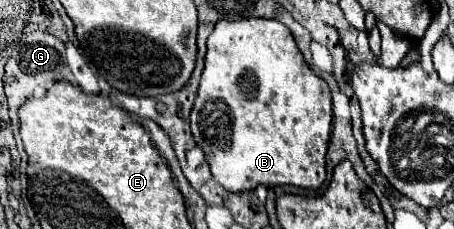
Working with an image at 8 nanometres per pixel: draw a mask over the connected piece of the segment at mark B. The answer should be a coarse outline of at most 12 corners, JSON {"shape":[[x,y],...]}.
{"shape":[[274,19],[214,25],[214,181],[318,189],[332,95]]}

